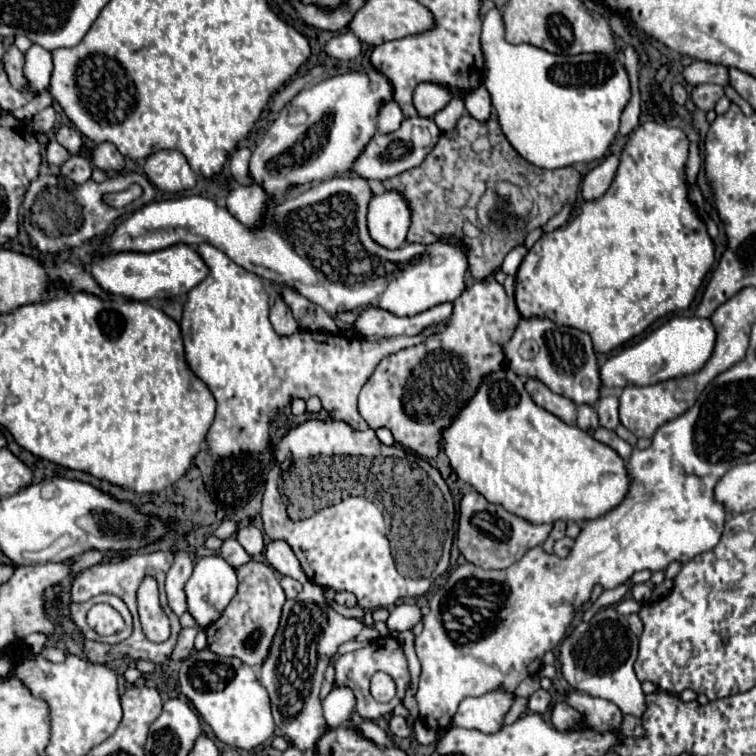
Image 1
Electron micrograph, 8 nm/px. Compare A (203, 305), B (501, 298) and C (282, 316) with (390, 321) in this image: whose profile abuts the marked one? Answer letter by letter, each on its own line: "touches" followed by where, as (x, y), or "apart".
A: touches (403, 334)
B: touches (451, 313)
C: apart

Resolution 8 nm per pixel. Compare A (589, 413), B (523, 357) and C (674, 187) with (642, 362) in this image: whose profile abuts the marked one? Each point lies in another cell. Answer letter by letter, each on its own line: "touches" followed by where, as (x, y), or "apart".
A: apart
B: touches (600, 378)
C: touches (623, 345)

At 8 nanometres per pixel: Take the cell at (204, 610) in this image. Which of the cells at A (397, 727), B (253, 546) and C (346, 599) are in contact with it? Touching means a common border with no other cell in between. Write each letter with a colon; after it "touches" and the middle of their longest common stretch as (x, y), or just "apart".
A: apart
B: apart
C: apart

